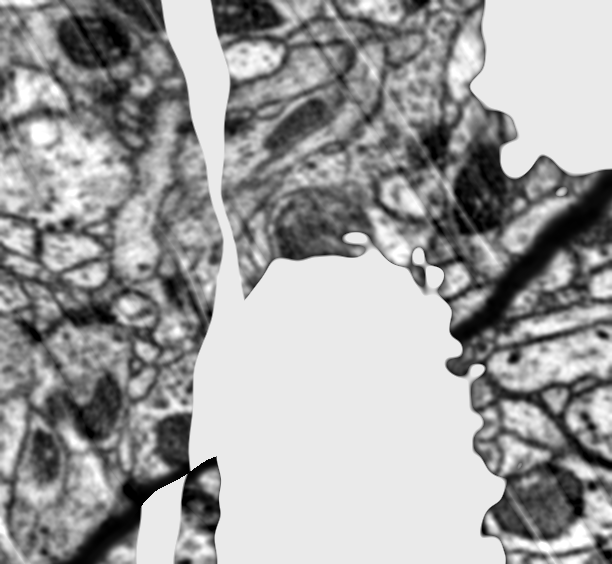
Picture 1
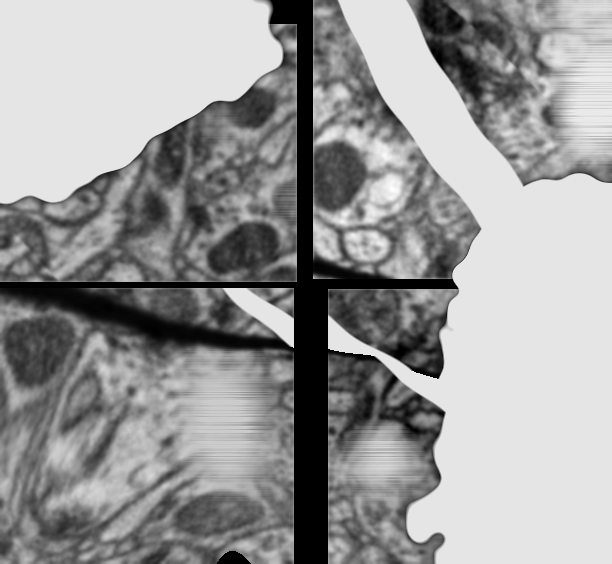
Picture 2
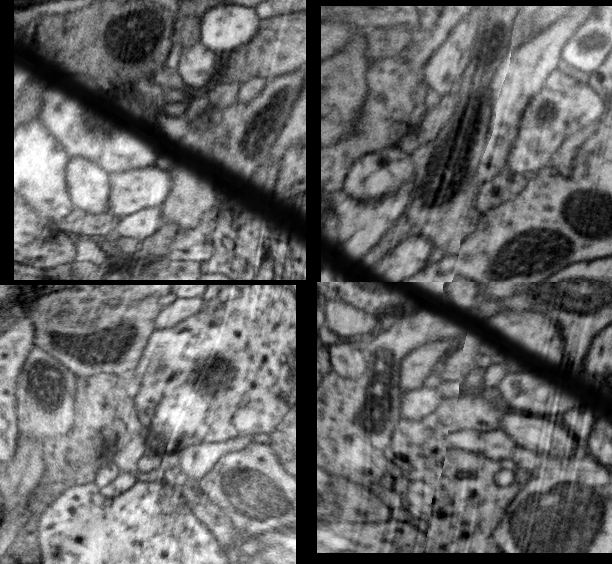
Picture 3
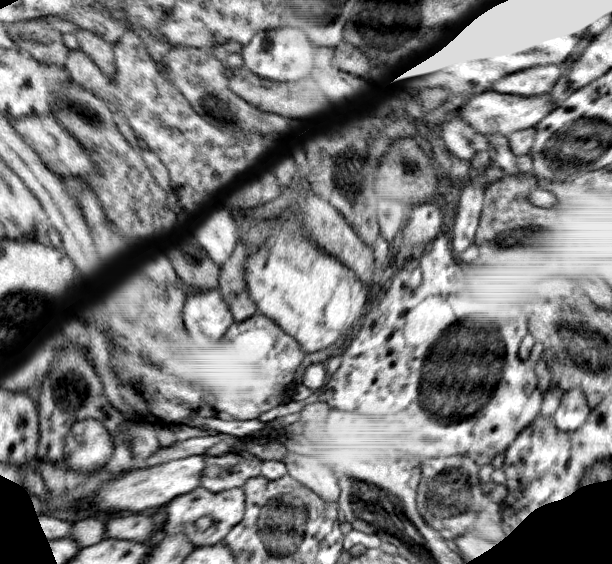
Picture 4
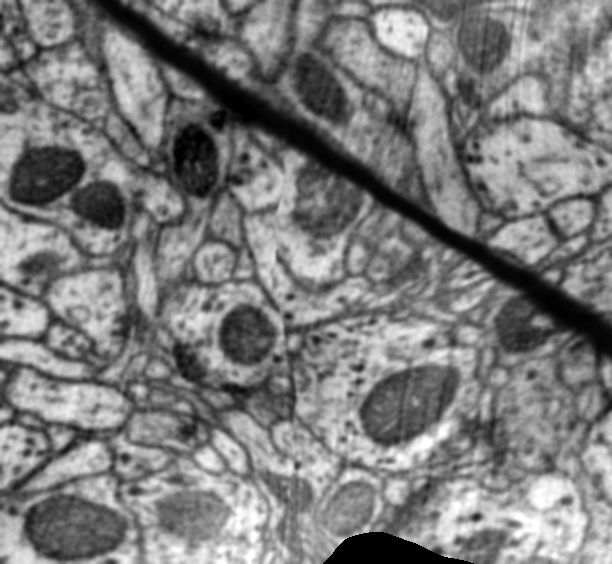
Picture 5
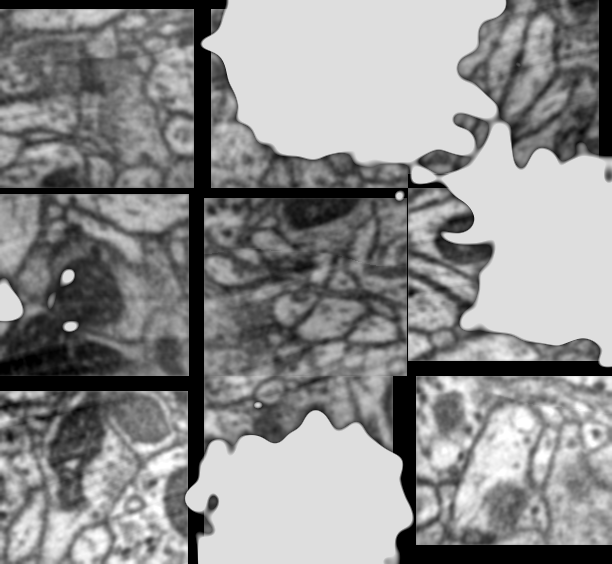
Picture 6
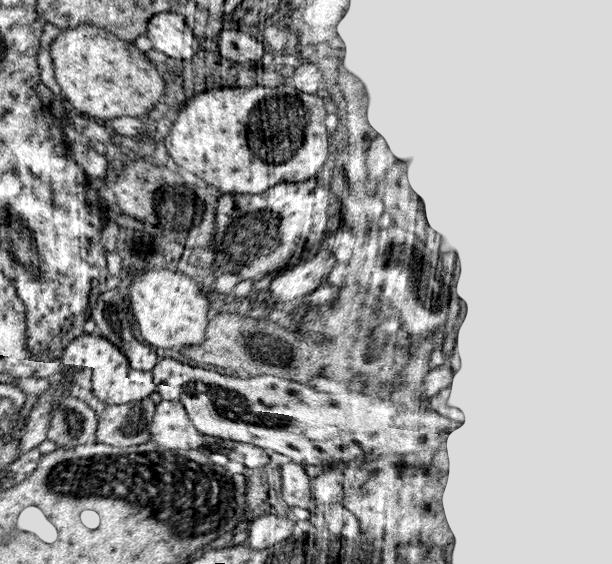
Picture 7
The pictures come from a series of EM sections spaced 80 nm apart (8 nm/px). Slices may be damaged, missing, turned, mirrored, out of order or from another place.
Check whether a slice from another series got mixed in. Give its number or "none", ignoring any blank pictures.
7

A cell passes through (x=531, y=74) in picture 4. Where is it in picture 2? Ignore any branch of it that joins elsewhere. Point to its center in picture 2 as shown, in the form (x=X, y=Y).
(x=326, y=243)

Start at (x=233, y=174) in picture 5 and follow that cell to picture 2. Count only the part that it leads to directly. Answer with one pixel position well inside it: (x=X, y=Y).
(x=72, y=205)

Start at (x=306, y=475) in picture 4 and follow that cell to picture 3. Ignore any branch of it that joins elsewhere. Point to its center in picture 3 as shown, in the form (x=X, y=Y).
(x=414, y=368)

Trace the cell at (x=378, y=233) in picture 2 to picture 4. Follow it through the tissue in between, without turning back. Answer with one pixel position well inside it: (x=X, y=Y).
(x=494, y=113)

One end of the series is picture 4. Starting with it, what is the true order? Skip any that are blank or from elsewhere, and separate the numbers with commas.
4, 6, 5, 1, 3, 2

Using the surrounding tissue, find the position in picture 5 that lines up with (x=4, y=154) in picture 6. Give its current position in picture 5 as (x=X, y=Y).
(x=48, y=244)

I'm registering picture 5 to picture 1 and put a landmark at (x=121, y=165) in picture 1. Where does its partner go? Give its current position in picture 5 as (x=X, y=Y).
(x=466, y=165)

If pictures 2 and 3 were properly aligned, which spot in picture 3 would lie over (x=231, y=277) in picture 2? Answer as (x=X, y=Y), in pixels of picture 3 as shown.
(x=510, y=281)

